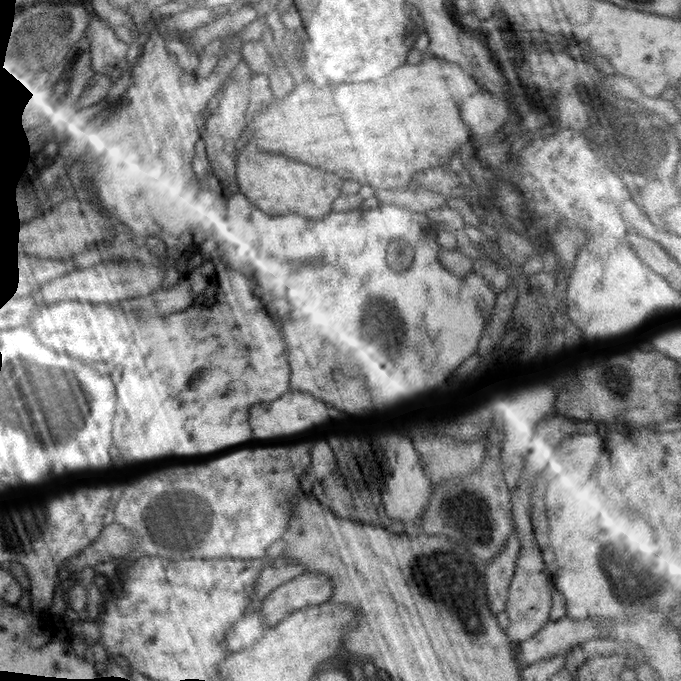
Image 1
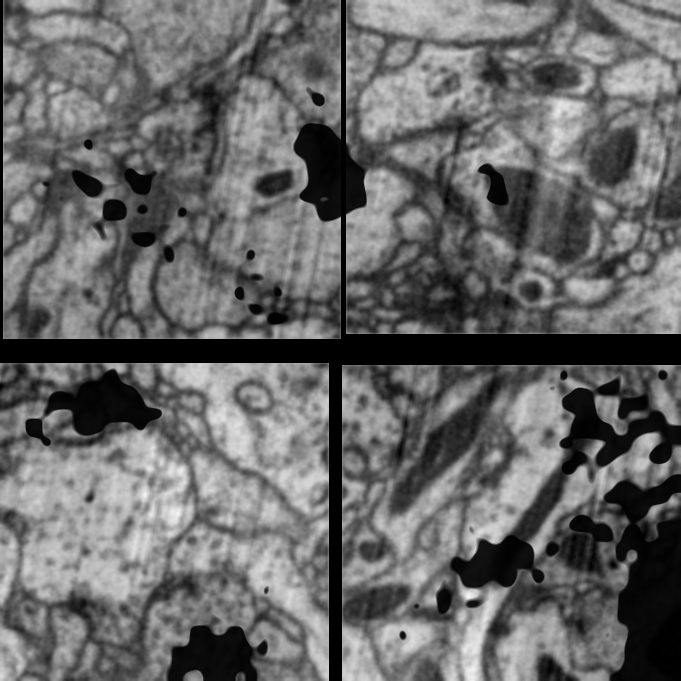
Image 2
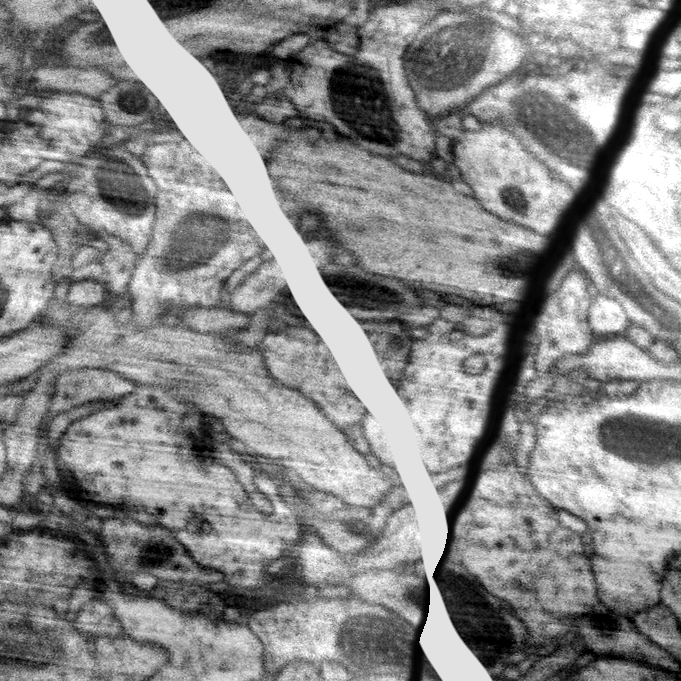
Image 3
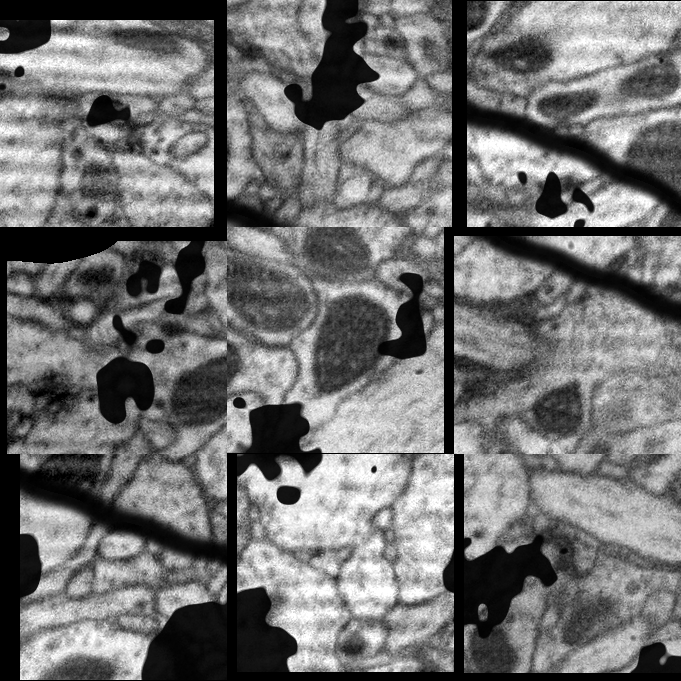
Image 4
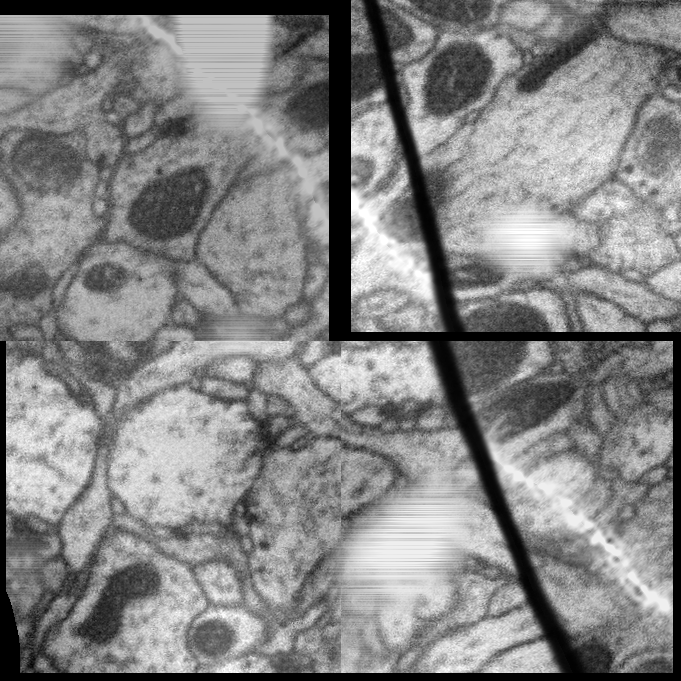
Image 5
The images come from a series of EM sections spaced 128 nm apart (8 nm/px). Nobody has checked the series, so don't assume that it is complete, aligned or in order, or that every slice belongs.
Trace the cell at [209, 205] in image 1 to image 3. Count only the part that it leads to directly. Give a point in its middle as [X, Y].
[607, 318]

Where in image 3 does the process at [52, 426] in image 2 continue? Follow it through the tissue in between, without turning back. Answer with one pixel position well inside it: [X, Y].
[617, 360]

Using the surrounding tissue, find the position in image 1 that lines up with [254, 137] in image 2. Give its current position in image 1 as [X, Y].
[345, 13]

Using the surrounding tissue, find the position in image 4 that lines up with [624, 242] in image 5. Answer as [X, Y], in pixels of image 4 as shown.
[312, 37]

